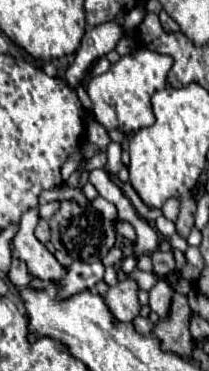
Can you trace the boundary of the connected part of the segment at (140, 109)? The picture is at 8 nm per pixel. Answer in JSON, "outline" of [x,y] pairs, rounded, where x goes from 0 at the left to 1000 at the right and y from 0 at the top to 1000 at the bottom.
{"outline":[[[665,132],[579,154],[560,170],[522,181],[512,197],[445,208],[416,229],[416,251],[445,272],[455,321],[512,353],[569,348],[589,358],[636,358],[684,342],[722,342],[742,315],[732,315],[713,267],[742,245],[799,229],[799,197],[818,175],[828,175],[828,159],[809,148],[770,148],[713,132]]]}

